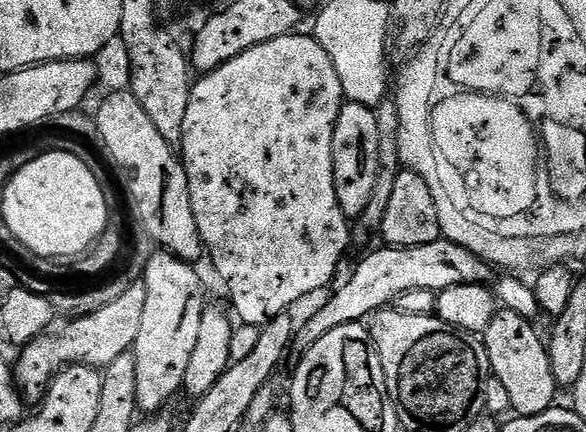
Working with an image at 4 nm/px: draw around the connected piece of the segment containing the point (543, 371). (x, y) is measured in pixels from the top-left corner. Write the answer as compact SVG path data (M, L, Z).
M499 310L484 333L491 373L504 382L510 407L518 416L535 416L555 407L554 392L559 391L558 383L552 378L552 362L547 345L530 324L533 323L527 317Z

